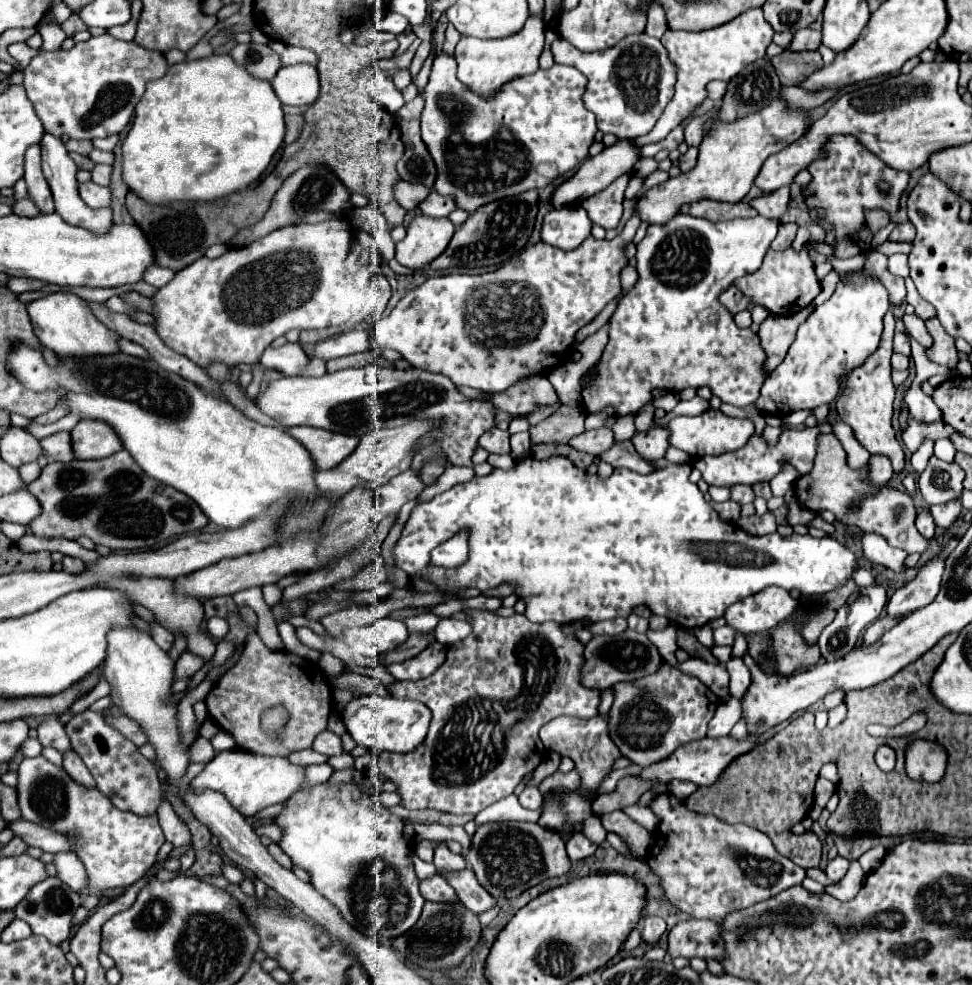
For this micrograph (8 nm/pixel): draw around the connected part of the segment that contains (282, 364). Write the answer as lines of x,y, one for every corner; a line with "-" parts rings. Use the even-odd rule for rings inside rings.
286,343
282,347
268,347
262,353
260,365
266,369
280,371
286,377
302,375
302,371
308,367
310,357
302,349
300,343

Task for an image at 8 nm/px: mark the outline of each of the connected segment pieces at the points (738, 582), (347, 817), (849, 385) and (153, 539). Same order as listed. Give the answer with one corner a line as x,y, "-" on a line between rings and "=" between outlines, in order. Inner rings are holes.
550,455
548,459
534,459
534,457
524,457
520,461
516,461
516,465
512,469
494,469
490,475
484,477
474,477
466,483
458,483
452,489
436,495
430,501
424,501
420,505
416,505
410,513
410,519
404,525
402,537
398,539
396,547
394,547
394,557
396,557
396,565
406,571
410,577
420,575
422,579
430,579
432,585
436,585
440,591
458,591
464,587
476,587
480,591
486,589
494,589
502,583
510,585
514,589
514,595
518,595
518,599
522,599
526,603
526,617
532,623
546,623
546,621
556,621
556,623
576,623
576,621
588,621
588,623
598,623
604,619
616,619
616,617
628,617
630,611
638,605
646,605
654,615
666,617
672,625
676,625
678,629
694,629
694,627
702,627
712,619
718,619
724,615
726,607
730,607
730,603
736,603
738,599
744,599
748,595
754,595
766,587
782,587
786,591
798,589
804,597
810,595
824,595
832,589
836,589
838,585
842,585
848,577
852,577
852,571
856,567
856,557
852,551
848,551
842,543
838,543
832,537
812,537
812,535
786,535
782,537
780,533
768,533
768,535
750,535
746,531
742,531
738,525
730,525
728,521
722,521
718,517
718,513
704,501
702,493
698,491
698,487
688,479
690,477
690,465
668,465
664,469
656,469
650,475
640,475
634,473
630,469
614,469
614,473
610,477
600,477
598,473
588,473
584,469
578,469
566,455
-
460,531
468,531
468,559
458,565
458,567
438,567
432,565
430,561
430,551
438,545
442,545
444,541
448,541
450,537
454,537
=
370,773
368,779
350,781
338,787
328,787
324,783
294,793
286,803
286,809
276,817
276,823
284,831
280,847
294,865
310,873
310,883
314,889
324,895
352,927
360,931
368,927
378,931
382,937
392,939
404,935
418,921
424,897
418,891
418,877
408,859
412,847
402,837
404,823
396,815
388,813
388,809
382,807
374,795
360,793
360,783
384,783
384,779
=
888,311
884,317
884,333
882,333
880,347
870,355
870,359
866,359
866,363
862,367
858,367
856,371
850,373
850,377
846,379
842,393
836,401
836,409
838,409
840,419
854,429
854,437
858,439
858,443
870,455
886,455
892,461
894,473
898,475
904,471
906,461
904,461
904,451
896,439
896,431
892,427
892,409
894,409
894,395
896,395
896,387
890,379
894,323
896,321
892,317
892,311
=
126,449
98,461
76,459
70,463
46,465
40,477
28,485
28,491
38,499
42,507
42,513
28,527
36,537
46,537
46,539
52,537
78,539
84,535
92,539
96,545
106,545
110,549
150,549
170,539
172,535
194,533
208,523
202,509
188,495
148,477

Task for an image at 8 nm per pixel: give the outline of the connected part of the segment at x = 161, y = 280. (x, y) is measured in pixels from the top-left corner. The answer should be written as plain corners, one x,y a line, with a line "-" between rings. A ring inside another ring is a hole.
156,264
150,265
143,275
143,280
154,287
164,287
176,273

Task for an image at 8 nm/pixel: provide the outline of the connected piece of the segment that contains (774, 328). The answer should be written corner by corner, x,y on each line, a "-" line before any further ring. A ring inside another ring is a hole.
804,307
800,313
788,315
788,317
770,313
764,319
758,335
760,335
762,347
768,355
768,359
766,359
768,371
782,363
782,359
786,357
786,351
790,349
790,343
794,341
794,331
798,329
798,323
802,323
802,319
806,319
806,315
810,315
810,307

